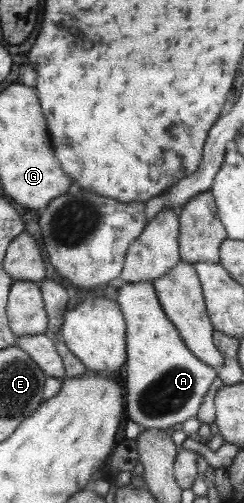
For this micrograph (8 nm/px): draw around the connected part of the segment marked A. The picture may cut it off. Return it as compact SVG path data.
M152 281L118 283L115 301L121 306L126 320L126 353L127 353L127 416L145 429L167 429L177 423L189 421L197 417L199 406L215 380L215 368L207 366L183 342L179 329L167 318L166 311L158 300L158 292Z

